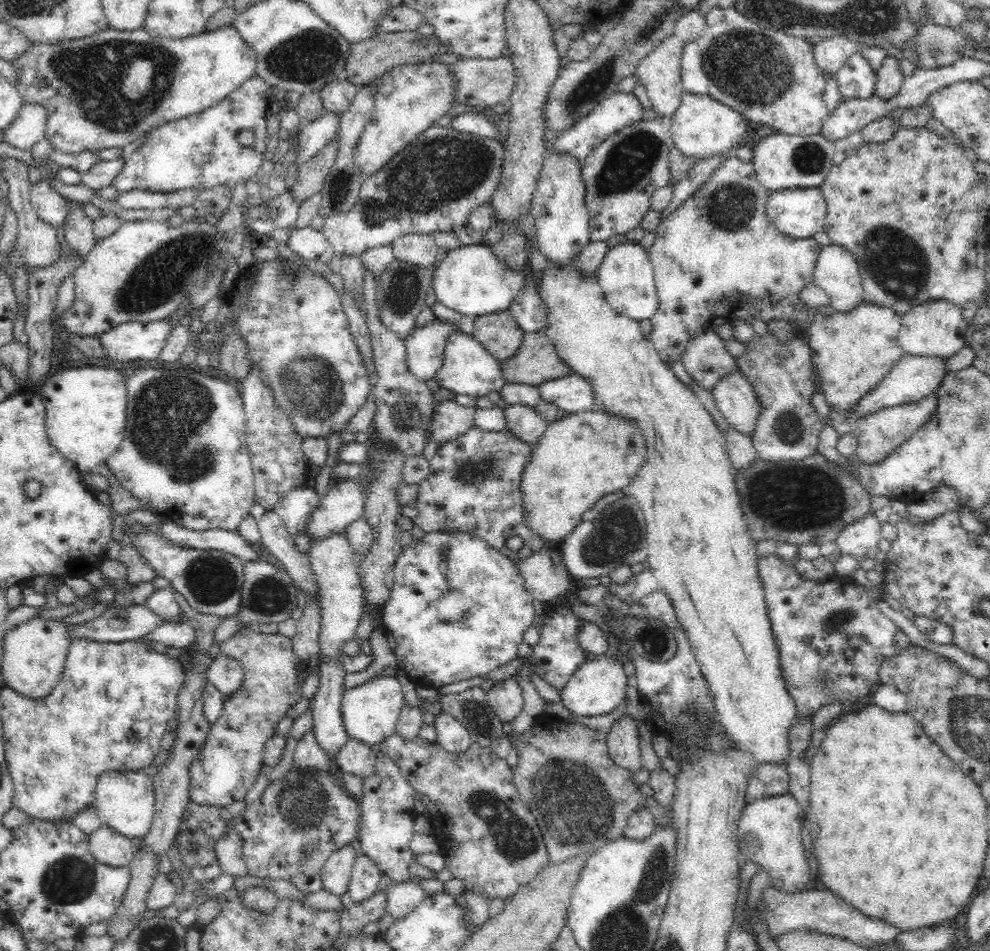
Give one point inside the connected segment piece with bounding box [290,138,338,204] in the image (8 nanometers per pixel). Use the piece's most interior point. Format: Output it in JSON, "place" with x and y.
{"place":[311,177]}

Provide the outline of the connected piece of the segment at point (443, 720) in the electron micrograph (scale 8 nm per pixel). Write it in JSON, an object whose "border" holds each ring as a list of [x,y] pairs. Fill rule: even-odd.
{"border":[[[444,711],[435,716],[434,727],[436,727],[436,742],[454,754],[464,752],[473,740],[467,728],[456,717]]]}

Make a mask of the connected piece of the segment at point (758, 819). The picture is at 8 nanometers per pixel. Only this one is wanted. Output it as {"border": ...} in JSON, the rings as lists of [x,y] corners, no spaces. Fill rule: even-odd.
{"border":[[[791,794],[758,798],[744,805],[739,820],[739,847],[742,859],[758,863],[769,874],[771,884],[784,892],[805,890],[811,881],[809,852],[802,846],[803,815]]]}

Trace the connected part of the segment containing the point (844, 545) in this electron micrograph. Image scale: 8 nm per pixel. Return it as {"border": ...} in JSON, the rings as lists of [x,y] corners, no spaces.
{"border":[[[868,513],[848,524],[836,538],[836,545],[842,555],[854,557],[865,571],[874,570],[881,558],[879,542],[883,538],[882,526],[882,521],[875,514]]]}

